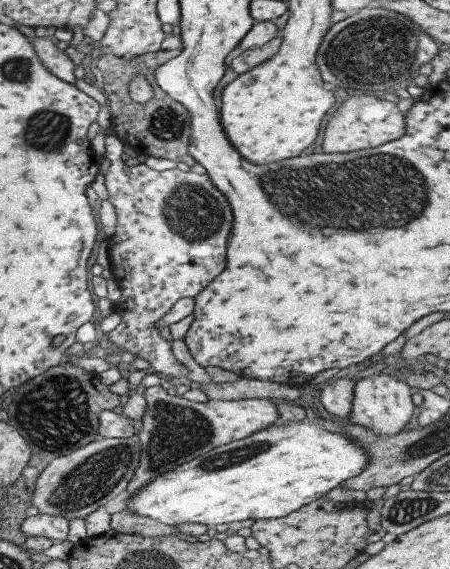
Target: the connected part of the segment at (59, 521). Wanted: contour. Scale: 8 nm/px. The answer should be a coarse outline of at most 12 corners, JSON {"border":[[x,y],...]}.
{"border":[[39,513],[19,528],[26,537],[66,539],[69,520]]}

